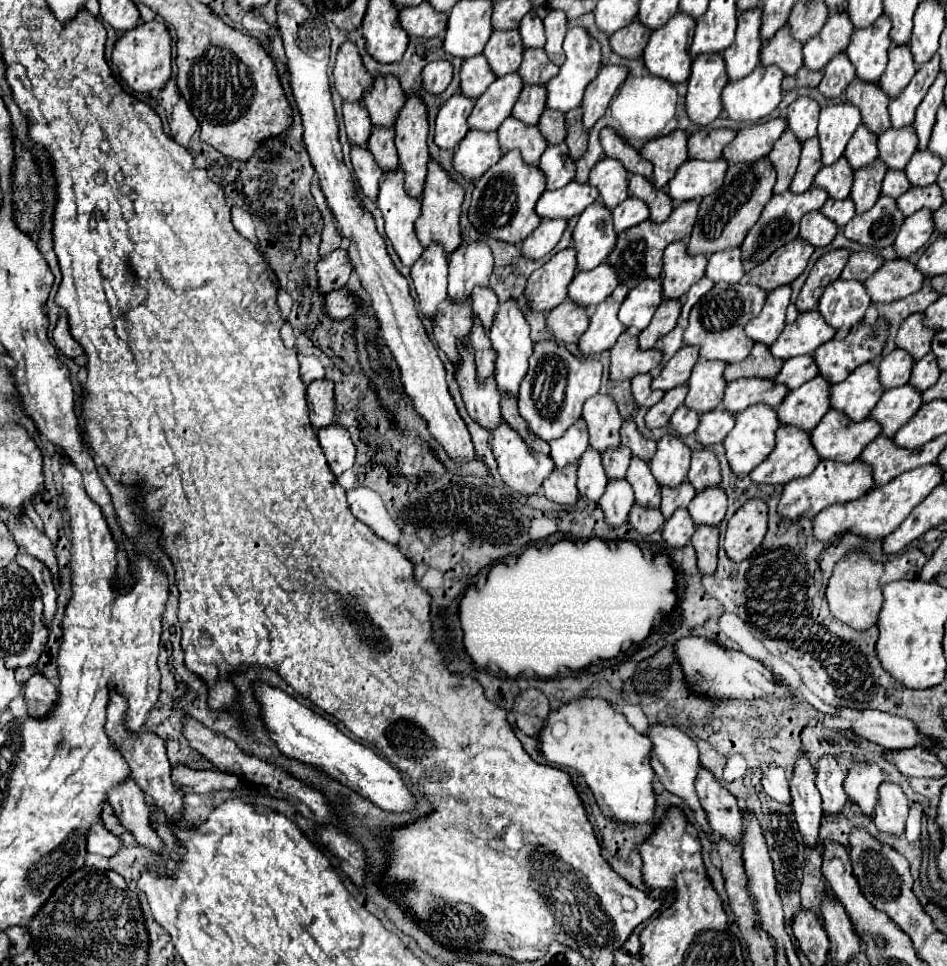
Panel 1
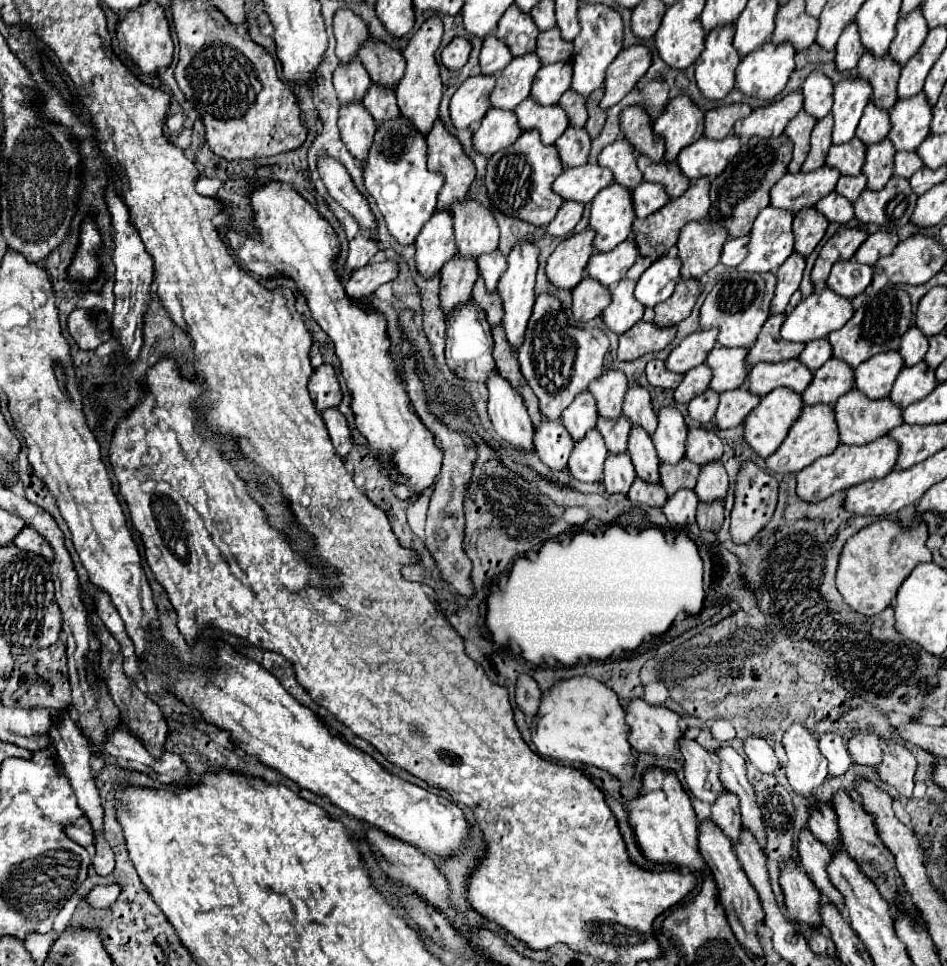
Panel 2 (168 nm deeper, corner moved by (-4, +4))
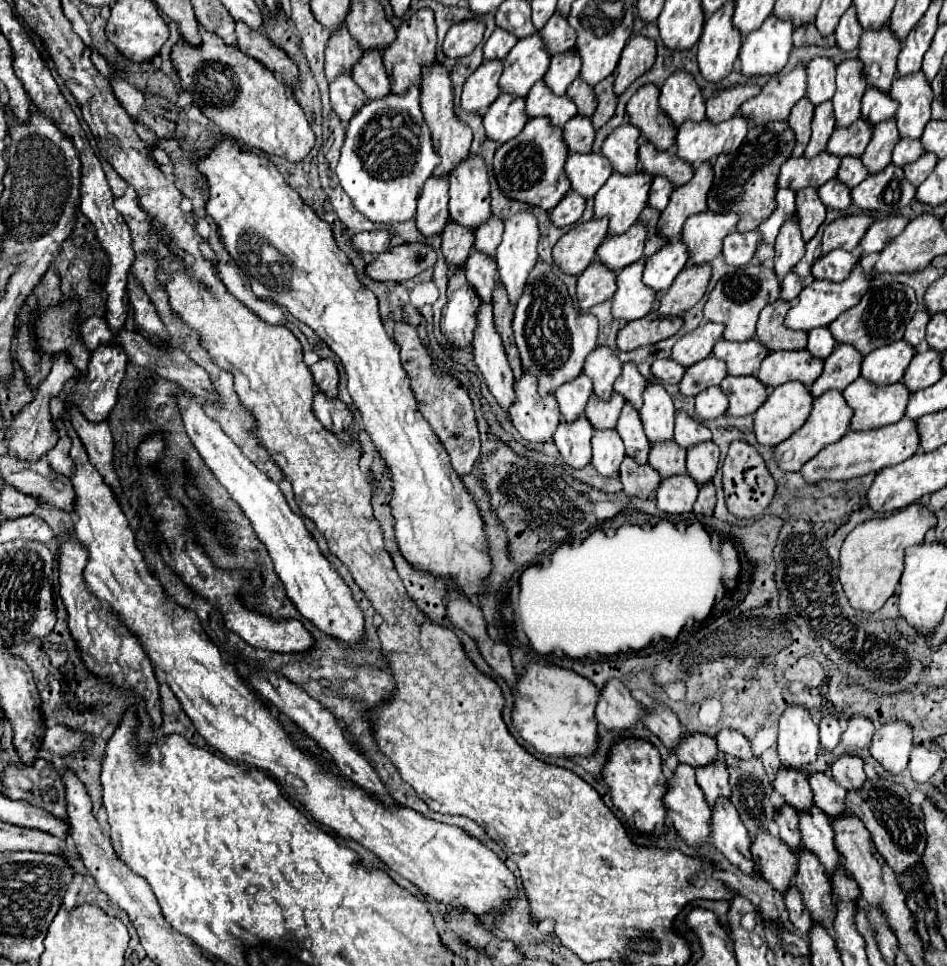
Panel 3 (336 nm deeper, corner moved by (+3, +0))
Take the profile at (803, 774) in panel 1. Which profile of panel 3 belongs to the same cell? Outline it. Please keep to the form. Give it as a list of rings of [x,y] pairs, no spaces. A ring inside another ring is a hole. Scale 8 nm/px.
[[[788,705],[778,725],[778,755],[780,761],[800,769],[816,759],[820,749],[818,725],[810,719],[804,705]]]

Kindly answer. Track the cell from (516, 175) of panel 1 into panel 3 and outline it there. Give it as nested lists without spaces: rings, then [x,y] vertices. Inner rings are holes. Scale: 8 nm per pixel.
[[[534,117],[514,139],[498,147],[492,167],[498,185],[510,199],[518,199],[530,205],[538,205],[544,211],[550,211],[570,191],[570,179],[564,173],[568,147],[562,135],[562,129],[552,125],[550,117]]]

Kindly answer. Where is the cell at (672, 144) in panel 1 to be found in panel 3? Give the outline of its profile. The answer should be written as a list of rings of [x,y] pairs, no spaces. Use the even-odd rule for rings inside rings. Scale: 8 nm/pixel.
[[[676,71],[666,79],[660,93],[660,107],[676,123],[676,127],[680,127],[686,119],[706,119],[702,89],[688,71]]]

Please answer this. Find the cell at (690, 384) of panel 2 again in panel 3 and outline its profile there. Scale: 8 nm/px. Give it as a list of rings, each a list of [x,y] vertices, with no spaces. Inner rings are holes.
[[[714,355],[690,365],[686,369],[684,379],[680,381],[680,393],[688,397],[696,397],[706,387],[718,385],[726,377],[726,363],[716,359]]]

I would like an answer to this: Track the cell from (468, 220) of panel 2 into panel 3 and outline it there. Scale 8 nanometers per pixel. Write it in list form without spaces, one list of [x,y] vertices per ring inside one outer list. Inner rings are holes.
[[[468,155],[450,173],[450,215],[472,231],[490,217],[490,179],[482,155]]]

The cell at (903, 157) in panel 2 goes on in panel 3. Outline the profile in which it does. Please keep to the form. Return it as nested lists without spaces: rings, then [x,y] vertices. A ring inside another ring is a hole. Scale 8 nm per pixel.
[[[902,137],[892,153],[892,163],[896,163],[898,167],[904,167],[906,163],[912,163],[914,159],[918,159],[924,153],[922,141],[920,139],[906,139]]]

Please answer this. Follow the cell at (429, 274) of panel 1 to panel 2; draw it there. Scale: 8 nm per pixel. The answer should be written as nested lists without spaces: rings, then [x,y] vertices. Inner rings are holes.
[[[435,211],[433,219],[425,223],[421,235],[415,241],[415,263],[417,271],[431,279],[443,265],[455,257],[455,237],[453,237],[453,215],[449,211]]]

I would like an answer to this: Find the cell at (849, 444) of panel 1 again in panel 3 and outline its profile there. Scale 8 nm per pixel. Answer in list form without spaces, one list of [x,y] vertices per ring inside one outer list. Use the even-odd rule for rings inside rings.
[[[864,377],[852,381],[844,391],[846,401],[854,409],[850,429],[866,431],[890,425],[904,417],[910,391],[902,381],[892,385],[874,385]]]

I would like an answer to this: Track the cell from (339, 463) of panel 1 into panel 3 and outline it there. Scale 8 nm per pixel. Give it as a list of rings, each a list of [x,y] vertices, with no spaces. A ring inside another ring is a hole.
[[[322,391],[314,393],[312,411],[320,419],[320,423],[326,425],[326,429],[330,429],[332,433],[342,433],[352,423],[352,409],[340,399],[330,399]]]

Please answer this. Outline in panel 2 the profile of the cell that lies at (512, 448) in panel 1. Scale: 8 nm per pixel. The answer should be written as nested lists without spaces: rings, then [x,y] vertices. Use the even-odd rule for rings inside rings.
[[[493,375],[493,379],[489,379],[487,383],[487,389],[487,409],[497,437],[523,453],[533,451],[535,427],[525,411],[525,405],[521,403],[521,395],[517,395],[517,391],[513,391],[513,387],[509,387],[509,383],[501,379],[501,375]]]

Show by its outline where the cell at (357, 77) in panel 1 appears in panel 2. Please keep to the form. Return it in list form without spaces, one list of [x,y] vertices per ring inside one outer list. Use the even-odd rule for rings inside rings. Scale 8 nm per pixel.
[[[341,9],[333,19],[333,33],[337,39],[337,57],[343,65],[357,59],[359,47],[369,39],[369,29],[361,17],[353,15],[349,9]]]

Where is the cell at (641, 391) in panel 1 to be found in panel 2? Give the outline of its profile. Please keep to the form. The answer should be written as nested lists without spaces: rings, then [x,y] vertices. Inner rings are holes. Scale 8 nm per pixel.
[[[651,359],[647,363],[647,369],[645,369],[645,375],[647,375],[647,381],[653,385],[653,387],[661,387],[661,389],[675,389],[683,375],[677,375],[677,373],[671,373],[665,369],[665,363],[659,361],[659,359]]]

